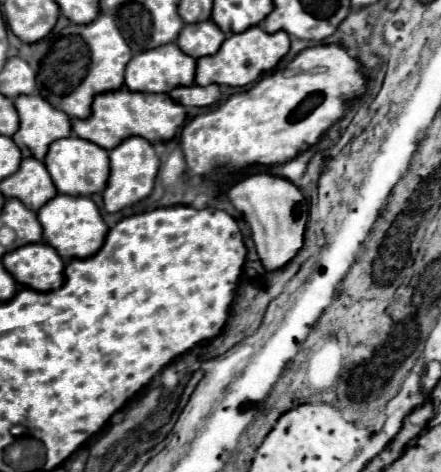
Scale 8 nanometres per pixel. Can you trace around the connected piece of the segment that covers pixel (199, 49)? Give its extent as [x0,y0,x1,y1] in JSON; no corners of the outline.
[177,21,225,59]

